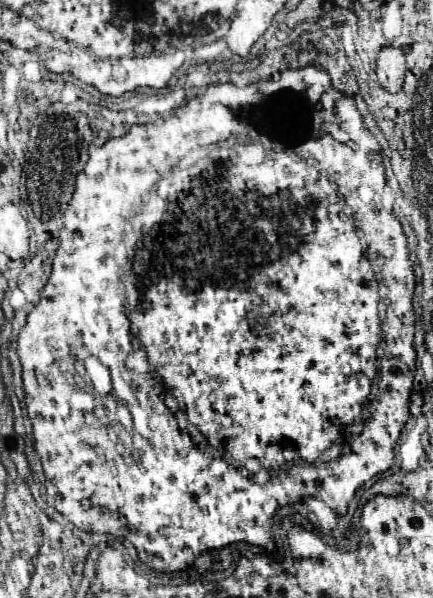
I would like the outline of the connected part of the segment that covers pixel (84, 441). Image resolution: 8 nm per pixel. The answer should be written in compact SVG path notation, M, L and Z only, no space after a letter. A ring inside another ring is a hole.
M309 65L309 67L305 67L305 69L287 69L287 71L283 71L279 81L259 81L259 83L253 83L253 85L247 85L247 87L235 87L235 85L231 85L231 83L225 83L225 85L209 85L209 89L207 89L207 93L205 93L205 95L191 99L185 107L179 107L179 109L177 109L169 119L165 119L165 121L161 121L161 123L155 123L155 125L133 125L133 127L131 127L131 131L129 131L127 135L117 137L117 139L109 139L103 147L91 147L91 161L87 163L85 173L77 177L73 199L71 199L71 203L69 203L69 207L67 207L67 211L65 211L65 217L63 217L63 231L61 231L61 237L59 237L59 249L57 249L57 255L55 255L55 259L53 259L53 271L51 271L51 277L49 277L47 285L45 285L45 287L43 287L43 291L41 291L41 301L39 301L39 305L37 305L37 307L27 315L27 325L21 329L21 333L19 333L19 341L17 341L17 355L19 355L21 365L23 365L23 387L25 387L25 405L27 405L27 415L29 415L29 419L31 419L31 423L33 423L35 451L39 453L41 463L43 463L43 471L45 471L47 503L49 503L49 505L53 505L61 515L65 515L65 517L67 517L75 527L79 527L81 531L89 531L89 533L109 533L109 535L113 535L113 537L127 539L129 543L133 543L133 545L135 545L135 549L137 549L137 553L139 553L139 559L141 559L145 565L149 565L149 567L151 567L151 569L155 569L155 571L167 571L167 573L171 573L171 571L179 571L179 569L185 569L187 565L191 565L191 563L193 563L193 559L195 559L201 551L205 551L205 549L219 549L219 547L225 547L225 545L231 545L231 543L237 543L237 541L245 541L245 543L251 543L251 545L263 547L263 549L267 549L267 551L275 551L275 543L273 543L273 537L271 537L269 529L271 529L271 517L273 517L273 513L275 513L275 509L277 509L277 507L283 507L283 505L287 505L287 503L299 501L299 499L303 499L303 497L319 497L319 499L323 499L323 501L325 501L325 503L327 503L335 513L345 515L347 505L349 505L349 503L351 503L351 499L355 497L355 491L357 491L365 481L369 481L371 477L375 477L375 475L379 475L379 473L387 471L387 469L393 465L393 447L395 447L395 443L397 443L397 437L399 437L399 433L401 433L403 425L405 425L405 423L407 423L407 419L411 417L407 399L409 399L409 393L411 393L411 389L413 389L413 375L415 375L415 349L413 349L413 321L415 321L415 315L413 315L413 305L411 305L411 301L413 301L413 291L415 291L415 275L413 275L413 269L411 269L409 251L407 251L407 239L405 239L405 235L403 235L401 223L399 223L399 221L397 221L389 211L385 211L385 209L383 209L383 205L381 205L381 191L383 191L383 187L385 187L385 169L383 169L383 161L381 161L381 147L379 147L379 143L375 141L375 137L373 137L367 129L363 129L361 125L363 125L363 121L361 121L359 111L355 109L355 101L353 101L353 99L349 99L349 97L345 97L345 95L341 95L339 91L335 91L335 89L331 87L329 75L327 75L323 69L319 69L317 65ZM198 149L208 149L208 151L209 149L217 149L217 157L221 159L221 161L215 159L214 155L211 157L211 154L200 154L200 157L198 157ZM267 149L285 149L285 151L295 153L295 155L299 155L299 157L303 157L303 159L313 157L313 159L319 163L319 169L321 169L321 171L323 171L323 173L325 173L333 183L337 183L337 191L335 191L335 185L331 185L327 177L319 175L319 171L317 171L317 169L313 169L314 160L310 161L309 164L303 163L303 161L301 161L299 157L295 157L295 155L285 155L285 153L267 151ZM216 169L219 169L221 173L223 173L223 169L225 169L225 177L221 175L221 177L219 177L219 181L215 181ZM137 197L143 197L143 207L139 209L139 213L137 213ZM123 215L133 215L133 217L127 221L127 225L125 225L125 217L123 217ZM121 225L125 225L125 229L123 229L123 231L125 231L125 235L123 235L123 239L119 241L119 227L121 227ZM113 247L117 247L117 249L115 249L115 253L113 253L113 257L117 259L117 263L119 263L119 267L121 267L121 281L123 281L125 295L123 295L123 289L119 287L119 267L117 267L117 263L115 263L115 261L113 261L113 257L111 257ZM375 257L381 257L381 259L383 259L383 267L381 267L381 273L379 276L376 275L375 272L375 275L373 275L373 260ZM375 279L378 283L378 289L380 281L383 281L387 288L387 295L385 297L387 297L389 305L387 305L387 311L385 311L383 321L379 319L379 301L381 301L381 299L379 299L379 295L377 295L377 283L375 283ZM131 327L133 327L133 333L135 333L135 335L139 333L139 341L141 341L143 349L147 351L149 361L155 365L157 375L159 375L159 377L163 379L163 383L173 391L173 395L177 397L179 405L185 409L185 413L187 413L189 421L191 421L191 423L193 423L193 425L195 425L195 427L205 435L205 439L209 441L209 445L213 445L213 447L225 447L225 449L227 449L227 453L229 453L229 455L231 455L231 457L233 457L241 467L245 467L251 475L255 475L261 467L279 469L279 465L283 465L283 463L287 463L287 461L293 461L293 459L297 459L297 457L305 459L307 463L295 463L295 465L293 464L288 468L281 469L276 473L276 477L273 475L265 485L257 485L251 477L245 477L245 473L243 473L243 471L235 471L235 467L233 467L231 463L227 463L223 457L221 457L221 459L209 457L201 447L195 447L195 441L193 441L185 431L181 431L181 429L179 429L175 415L173 415L165 405L161 407L161 405L157 403L157 405L153 407L151 403L147 403L147 405L143 403L143 407L147 407L147 411L149 411L149 423L153 423L153 433L149 431L149 437L143 437L141 433L137 433L137 429L133 429L133 427L129 427L129 425L121 423L121 417L123 417L123 415L119 415L117 411L119 411L119 407L121 407L121 403L123 403L123 401L117 397L117 393L115 393L113 389L111 389L109 393L101 393L101 391L95 387L95 379L93 379L93 373L91 373L91 369L89 369L89 363L91 363L91 361L87 361L87 359L97 359L97 357L99 357L99 353L107 349L107 351L113 351L113 355L115 355L115 351L117 351L119 361L125 361L125 357L127 357L127 355L137 347L137 337L131 333ZM381 331L383 331L383 355L387 355L387 359L389 359L389 363L391 363L391 373L379 375L379 377L377 377L377 381L375 381L375 385L373 385L373 387L377 387L377 389L375 389L375 393L373 393L373 401L369 403L369 409L367 409L367 411L369 411L369 419L367 419L367 423L365 423L363 431L361 431L359 435L357 435L357 433L349 433L349 435L345 437L345 441L341 443L341 453L339 453L339 457L337 457L337 459L333 459L333 461L325 461L325 463L319 463L319 465L311 465L311 463L313 463L313 461L315 461L315 459L317 459L317 457L319 457L327 447L331 447L333 443L337 443L337 441L341 439L341 435L343 435L343 431L341 431L341 429L343 429L343 427L353 425L353 423L361 417L361 409L363 409L363 405L365 405L365 403L367 403L367 399L369 399L371 379L375 377L375 371L377 371L377 357L375 357L375 349L377 349L377 345L379 345L379 341L381 341Z

